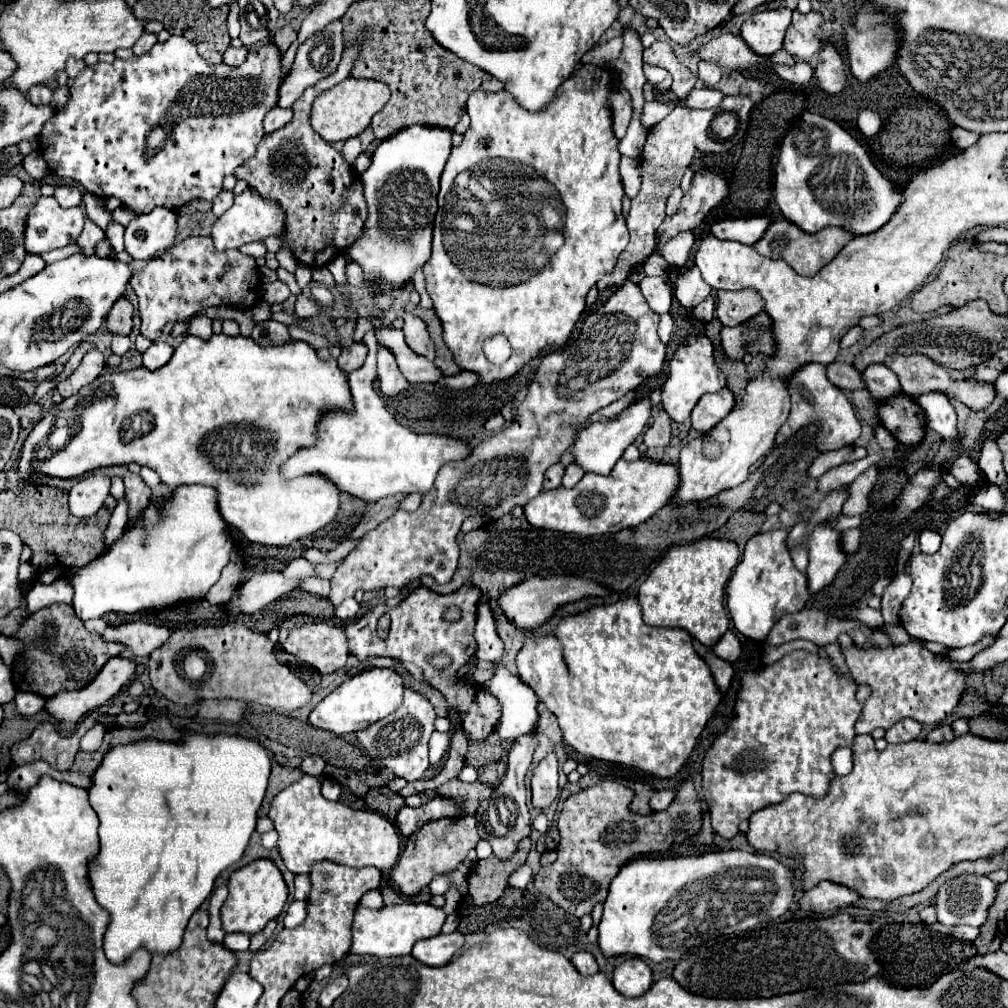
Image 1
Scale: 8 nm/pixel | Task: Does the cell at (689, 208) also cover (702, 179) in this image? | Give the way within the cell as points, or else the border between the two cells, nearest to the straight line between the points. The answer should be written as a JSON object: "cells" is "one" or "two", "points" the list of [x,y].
{"cells":"one","points":[[697,194]]}

